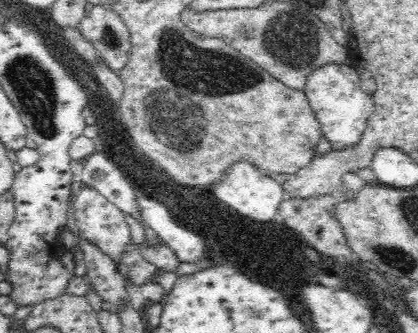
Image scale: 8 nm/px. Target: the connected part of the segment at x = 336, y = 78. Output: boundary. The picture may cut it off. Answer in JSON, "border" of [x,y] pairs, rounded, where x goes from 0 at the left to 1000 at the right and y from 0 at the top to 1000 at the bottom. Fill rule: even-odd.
{"border":[[[766,189],[742,201],[737,225],[727,225],[730,249],[722,279],[746,324],[766,378],[766,402],[785,417],[794,453],[818,453],[844,441],[876,387],[878,357],[892,336],[892,297],[861,264],[852,210],[830,189]]]}

